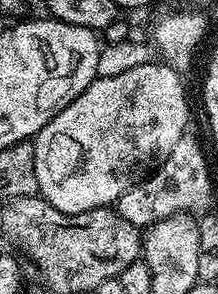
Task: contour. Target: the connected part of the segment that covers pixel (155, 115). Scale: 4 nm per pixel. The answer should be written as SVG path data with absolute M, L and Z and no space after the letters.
M149 61L116 76L98 77L80 97L37 132L32 145L41 198L69 215L110 207L166 159L177 141L185 136L190 111L178 69L158 63Z

